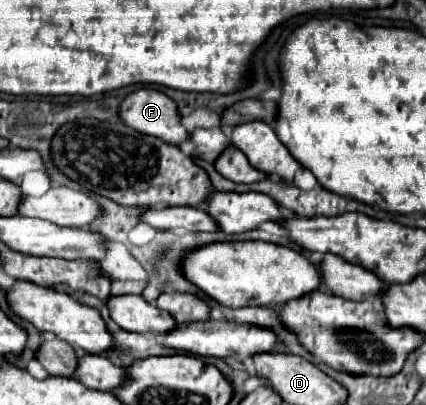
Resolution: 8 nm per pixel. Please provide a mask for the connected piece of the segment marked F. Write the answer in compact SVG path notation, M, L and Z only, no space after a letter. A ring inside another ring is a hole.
M141 88L125 96L119 106L119 118L147 136L157 136L169 144L181 144L189 138L179 124L177 104L159 90Z

